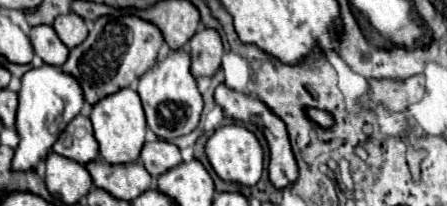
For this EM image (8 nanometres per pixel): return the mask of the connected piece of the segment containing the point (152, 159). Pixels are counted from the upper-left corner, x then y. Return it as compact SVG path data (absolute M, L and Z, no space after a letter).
M169 141L145 143L139 159L145 165L145 169L151 173L151 177L159 177L159 175L169 171L171 167L177 167L183 161L179 147L169 143Z

